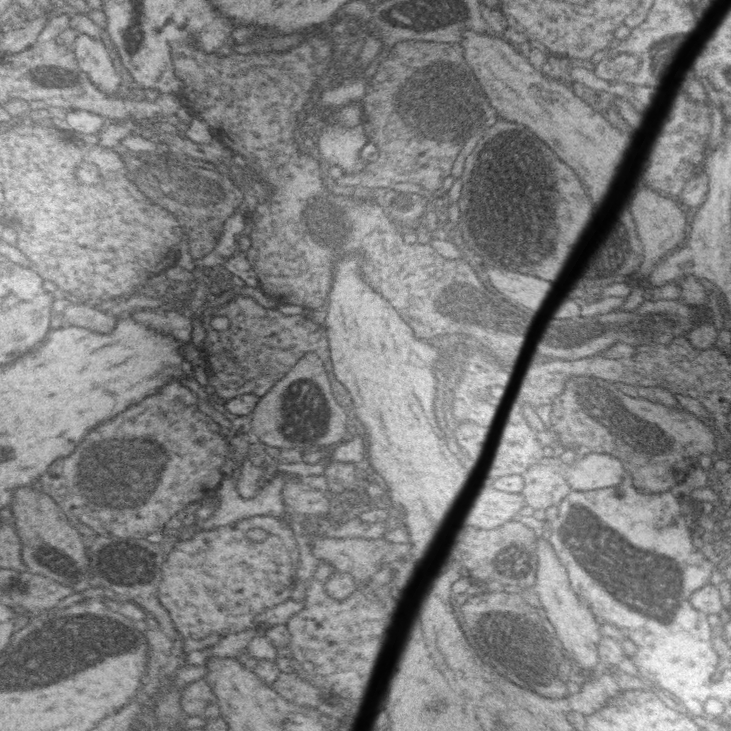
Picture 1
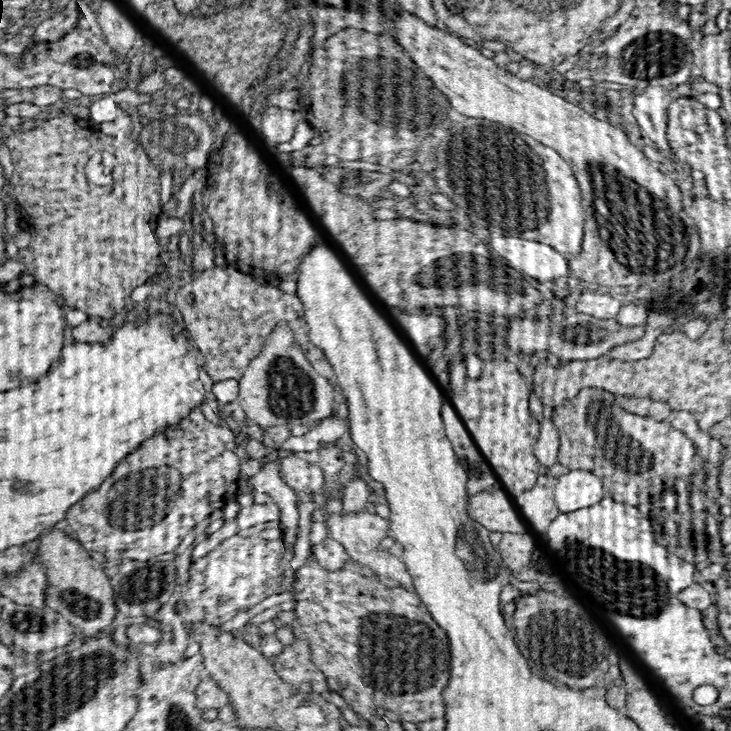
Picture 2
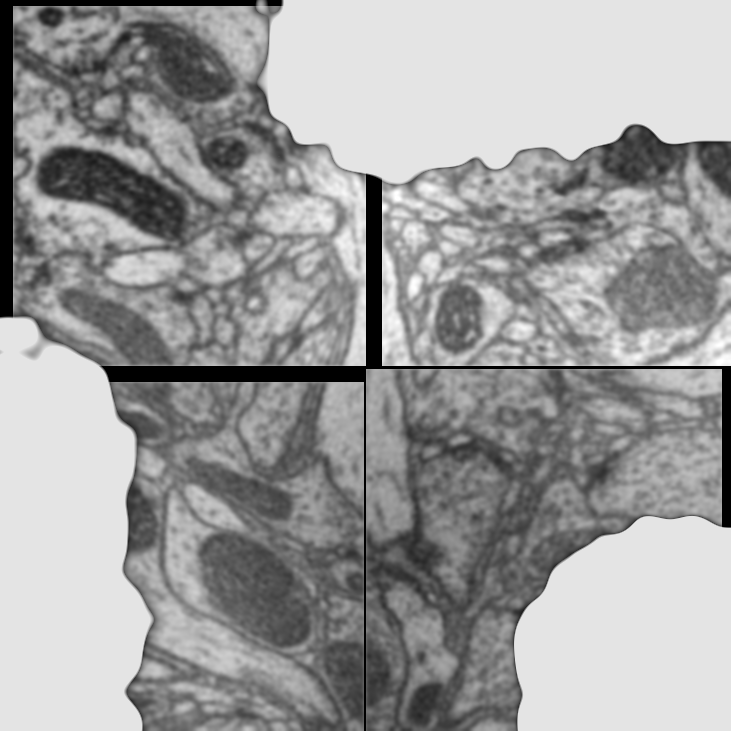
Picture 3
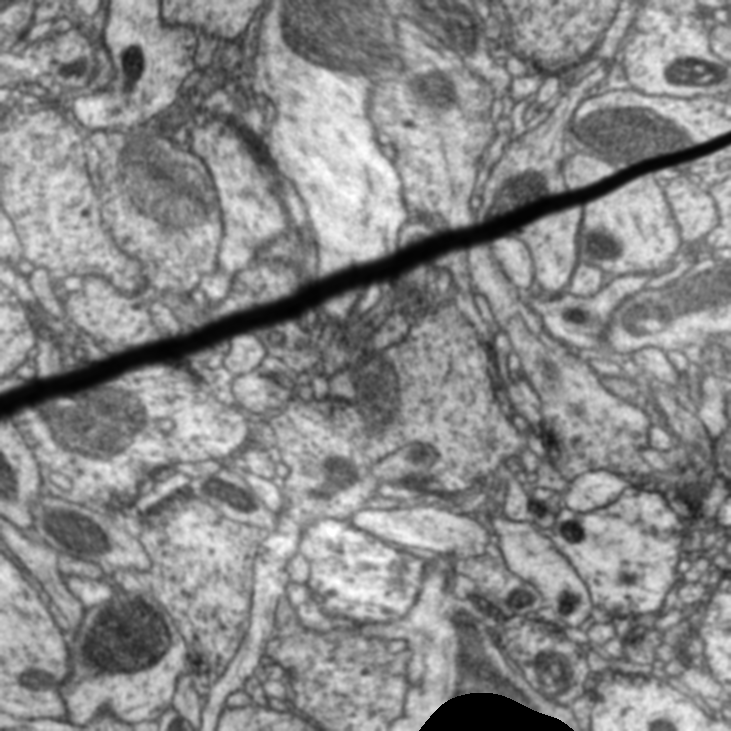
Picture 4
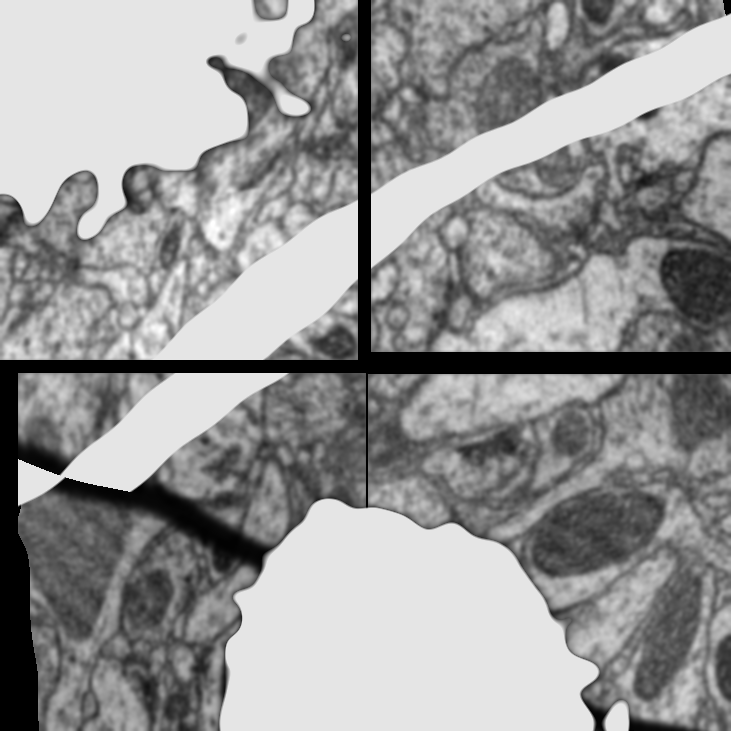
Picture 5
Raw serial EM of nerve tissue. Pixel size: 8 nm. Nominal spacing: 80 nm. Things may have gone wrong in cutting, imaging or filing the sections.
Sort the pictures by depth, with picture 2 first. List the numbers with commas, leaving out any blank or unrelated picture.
2, 1, 3, 5, 4

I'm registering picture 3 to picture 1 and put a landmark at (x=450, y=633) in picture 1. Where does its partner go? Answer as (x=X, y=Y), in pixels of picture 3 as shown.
(x=231, y=55)

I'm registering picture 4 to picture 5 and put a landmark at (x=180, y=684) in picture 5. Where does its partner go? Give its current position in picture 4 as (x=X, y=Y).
(x=623, y=641)

